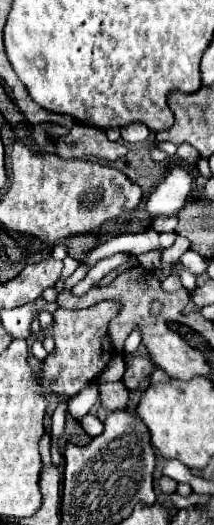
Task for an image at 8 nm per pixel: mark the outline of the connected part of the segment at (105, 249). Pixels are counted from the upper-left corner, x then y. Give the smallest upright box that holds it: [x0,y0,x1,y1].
[64,229,160,291]

